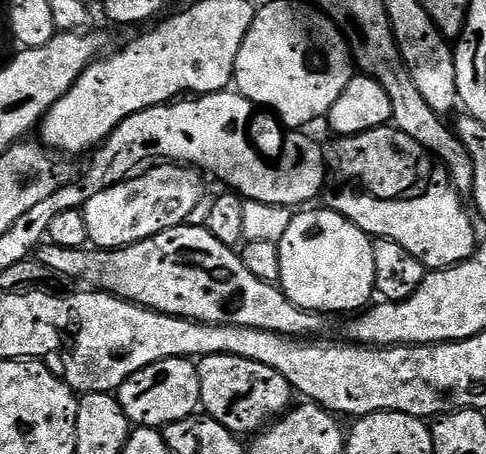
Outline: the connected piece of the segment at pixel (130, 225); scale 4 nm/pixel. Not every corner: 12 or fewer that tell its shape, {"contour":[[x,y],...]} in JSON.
{"contour":[[164,161],[90,197],[91,246],[129,247],[185,226],[195,167]]}

